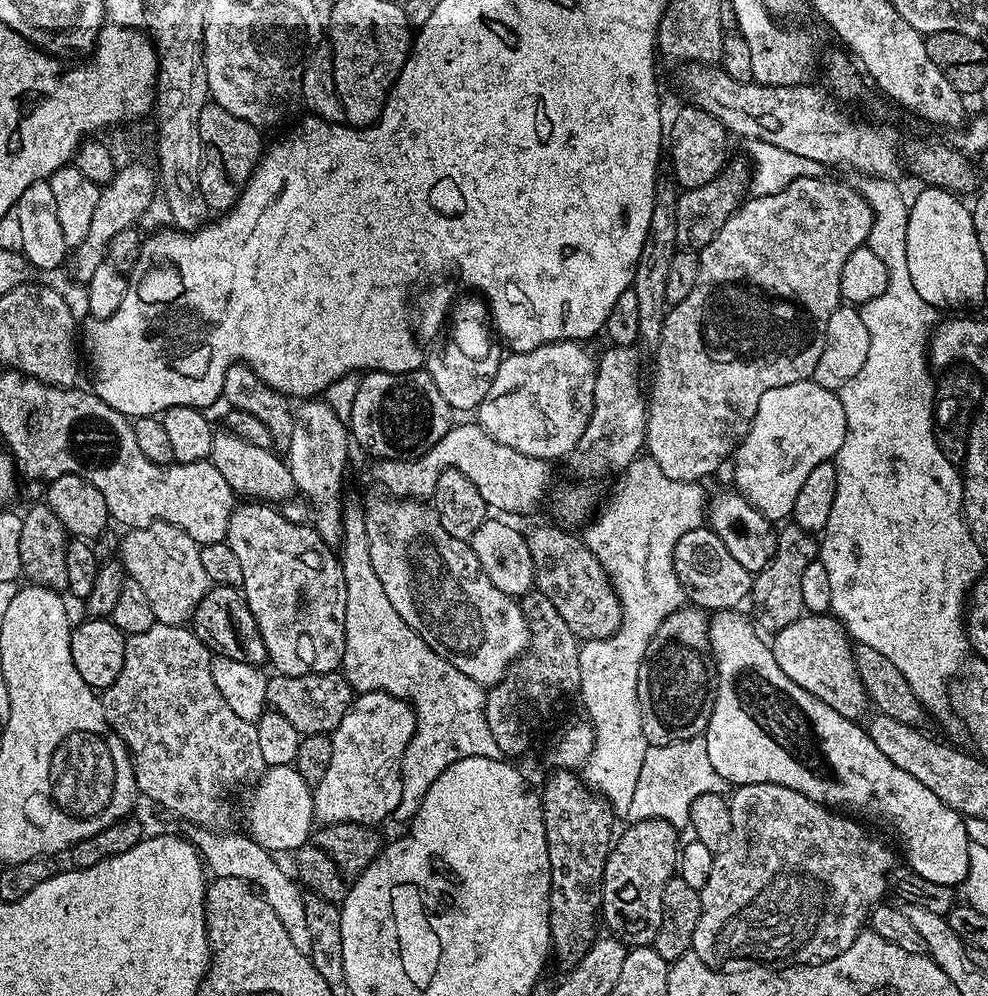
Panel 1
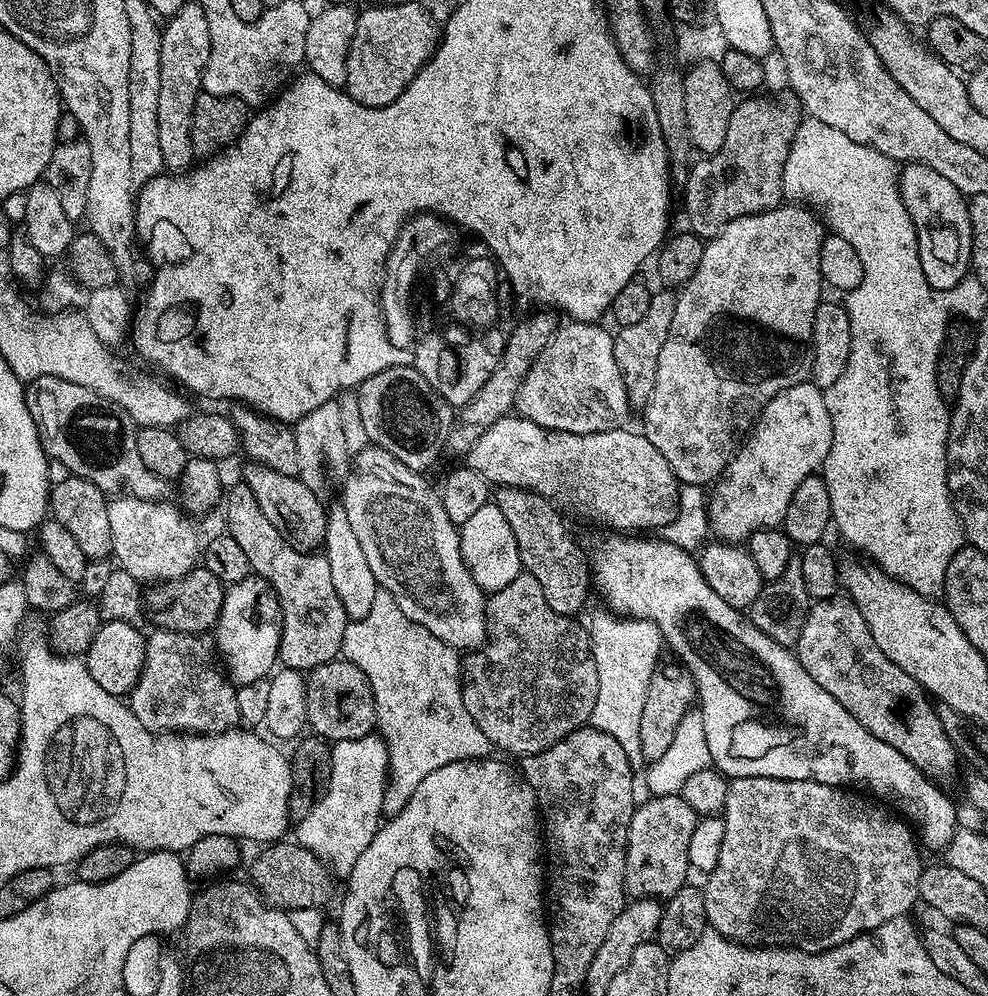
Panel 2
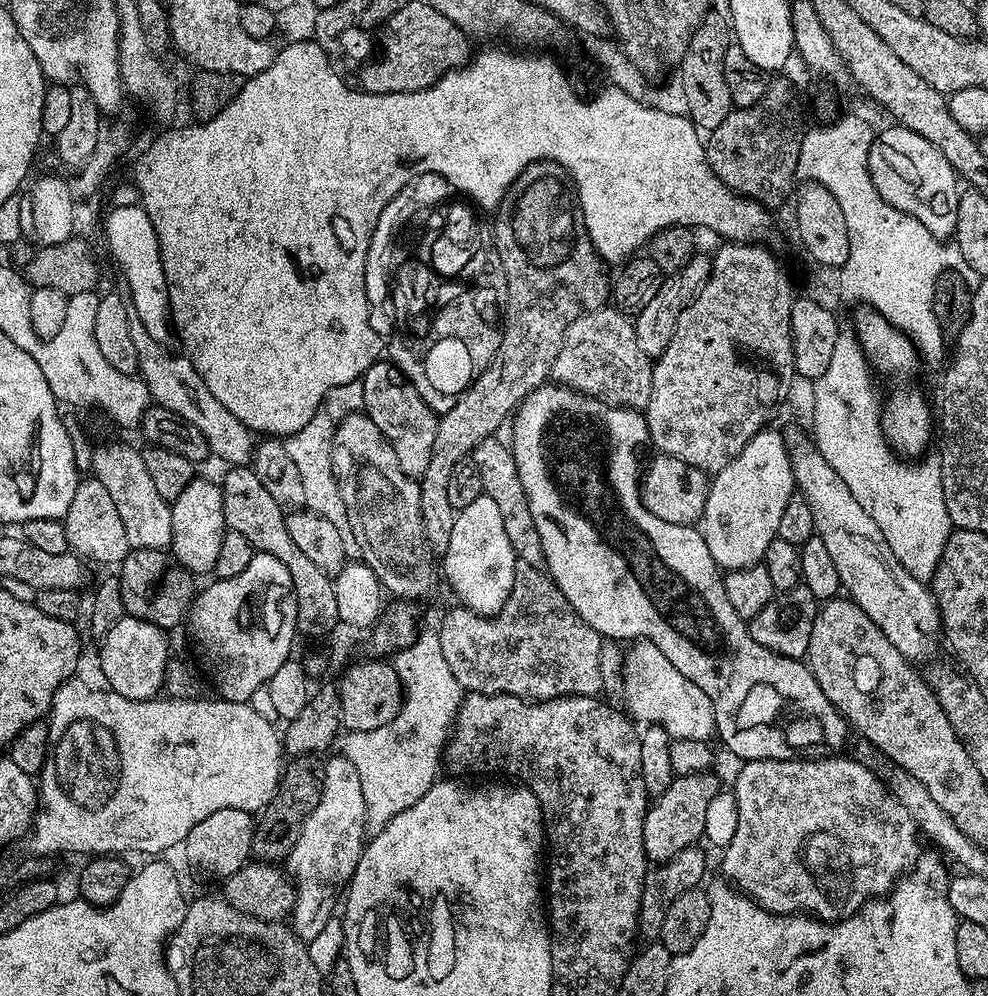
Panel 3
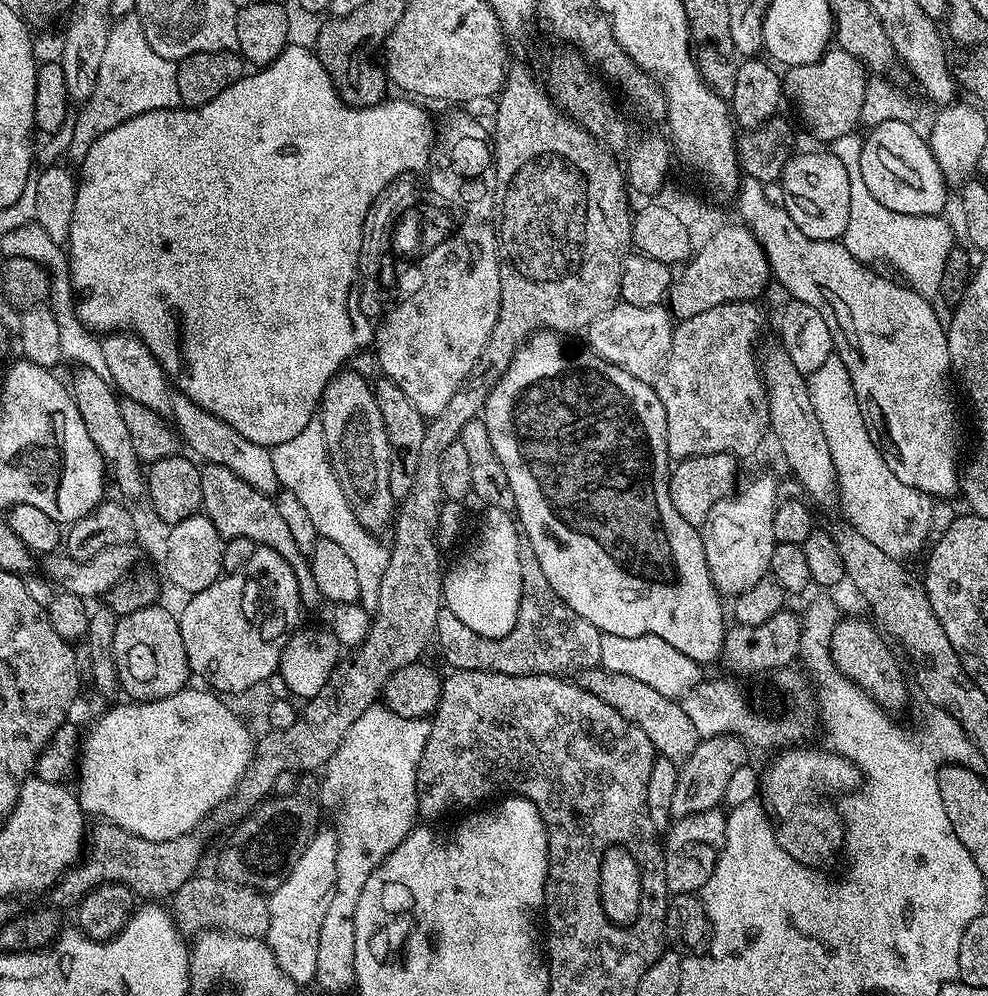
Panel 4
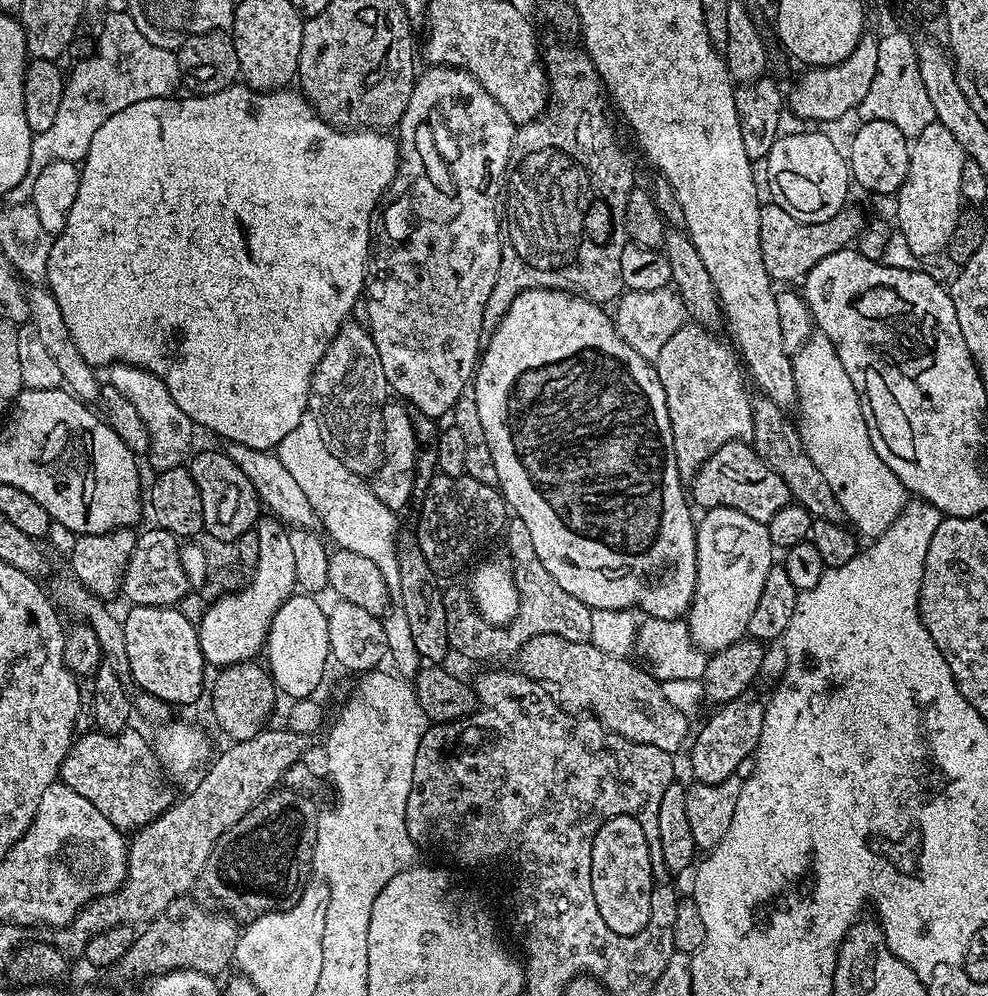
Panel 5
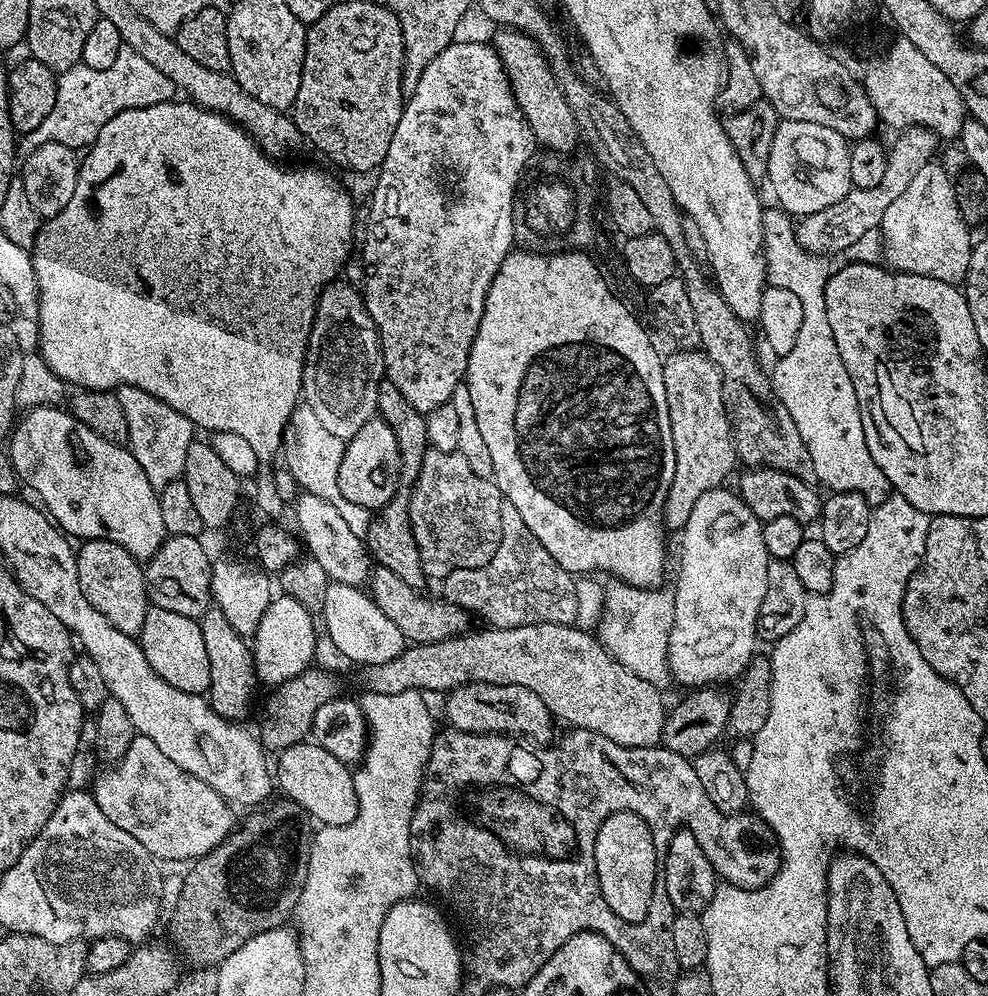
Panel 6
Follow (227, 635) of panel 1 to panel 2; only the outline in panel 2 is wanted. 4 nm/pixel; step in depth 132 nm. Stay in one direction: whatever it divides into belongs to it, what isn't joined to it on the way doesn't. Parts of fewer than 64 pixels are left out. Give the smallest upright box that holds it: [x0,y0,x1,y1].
[144,566,226,634]

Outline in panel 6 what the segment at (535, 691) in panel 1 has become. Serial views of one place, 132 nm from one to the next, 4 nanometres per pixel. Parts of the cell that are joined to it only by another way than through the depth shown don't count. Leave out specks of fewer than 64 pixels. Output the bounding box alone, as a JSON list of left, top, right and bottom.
[442,499,578,628]

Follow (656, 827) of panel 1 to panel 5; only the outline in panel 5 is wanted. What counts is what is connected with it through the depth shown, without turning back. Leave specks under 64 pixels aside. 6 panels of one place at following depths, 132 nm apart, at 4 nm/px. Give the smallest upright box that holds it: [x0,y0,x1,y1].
[692,694,766,784]

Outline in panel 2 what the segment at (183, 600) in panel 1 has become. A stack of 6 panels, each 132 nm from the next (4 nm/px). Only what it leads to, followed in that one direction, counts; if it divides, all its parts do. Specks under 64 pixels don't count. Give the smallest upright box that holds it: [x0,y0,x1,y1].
[109,494,202,582]

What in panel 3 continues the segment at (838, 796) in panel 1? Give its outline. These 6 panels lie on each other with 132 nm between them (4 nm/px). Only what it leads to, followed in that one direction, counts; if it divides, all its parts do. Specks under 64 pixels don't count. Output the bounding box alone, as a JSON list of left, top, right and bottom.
[510,382,850,761]

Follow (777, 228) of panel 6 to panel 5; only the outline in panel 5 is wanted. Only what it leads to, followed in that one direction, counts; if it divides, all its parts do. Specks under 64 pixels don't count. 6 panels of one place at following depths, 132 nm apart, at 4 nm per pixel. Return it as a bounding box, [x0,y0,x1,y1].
[792,331,910,537]

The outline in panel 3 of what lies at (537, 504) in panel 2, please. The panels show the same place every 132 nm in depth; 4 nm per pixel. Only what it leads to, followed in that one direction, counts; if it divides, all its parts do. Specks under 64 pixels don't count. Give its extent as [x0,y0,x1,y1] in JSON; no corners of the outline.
[470,436,544,568]

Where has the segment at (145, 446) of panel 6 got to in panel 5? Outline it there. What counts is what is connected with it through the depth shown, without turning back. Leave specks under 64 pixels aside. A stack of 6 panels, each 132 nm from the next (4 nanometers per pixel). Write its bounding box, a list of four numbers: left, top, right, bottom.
[106,364,194,472]

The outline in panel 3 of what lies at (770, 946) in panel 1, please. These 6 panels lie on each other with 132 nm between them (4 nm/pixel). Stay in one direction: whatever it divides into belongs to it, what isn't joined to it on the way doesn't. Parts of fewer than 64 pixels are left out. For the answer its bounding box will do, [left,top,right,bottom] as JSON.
[722,754,922,922]

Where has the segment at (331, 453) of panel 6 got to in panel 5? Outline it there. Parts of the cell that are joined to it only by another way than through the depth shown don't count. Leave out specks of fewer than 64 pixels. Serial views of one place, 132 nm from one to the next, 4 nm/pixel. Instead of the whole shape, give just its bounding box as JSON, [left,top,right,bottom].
[274,412,399,593]

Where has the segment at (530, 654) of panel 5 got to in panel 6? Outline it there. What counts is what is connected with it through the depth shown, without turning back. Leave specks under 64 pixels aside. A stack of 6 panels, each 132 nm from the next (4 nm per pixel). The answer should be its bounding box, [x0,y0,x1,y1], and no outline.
[363,624,667,748]

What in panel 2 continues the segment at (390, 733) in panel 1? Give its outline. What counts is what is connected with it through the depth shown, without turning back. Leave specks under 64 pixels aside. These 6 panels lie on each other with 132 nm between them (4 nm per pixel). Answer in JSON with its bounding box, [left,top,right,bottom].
[294,734,388,878]

